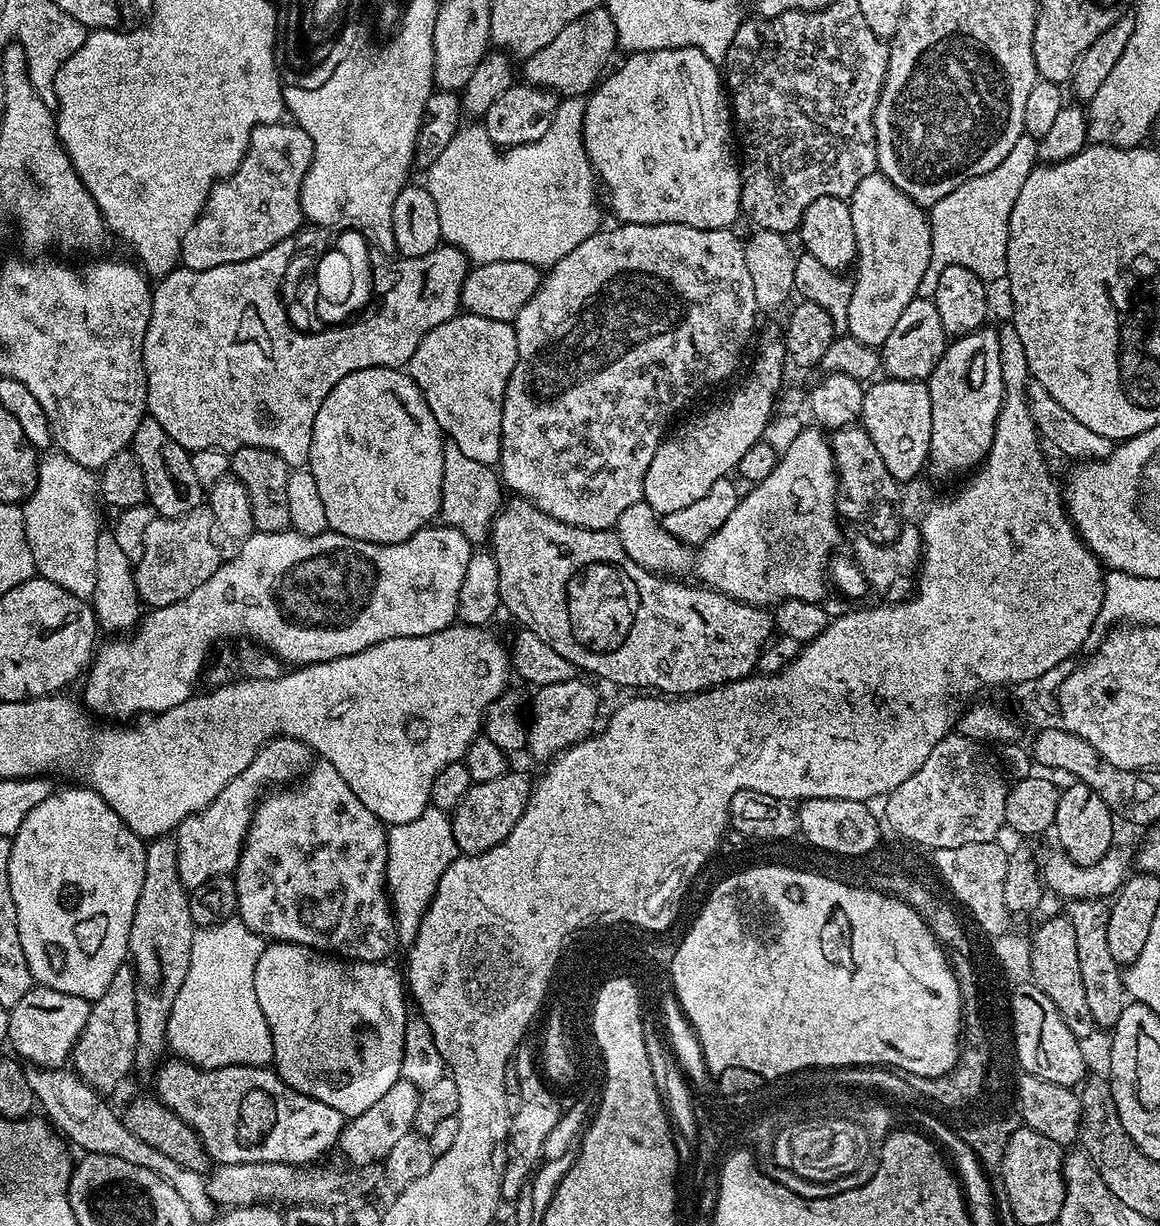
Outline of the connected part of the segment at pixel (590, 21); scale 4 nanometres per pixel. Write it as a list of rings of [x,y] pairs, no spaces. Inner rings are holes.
[[[601,6],[582,14],[582,18],[574,18],[574,22],[570,22],[566,30],[561,30],[558,38],[550,42],[550,46],[542,46],[538,54],[527,56],[523,61],[523,79],[538,88],[549,89],[561,97],[580,98],[591,93],[605,75],[609,67],[608,59],[617,48],[614,18],[608,13],[607,7]]]

